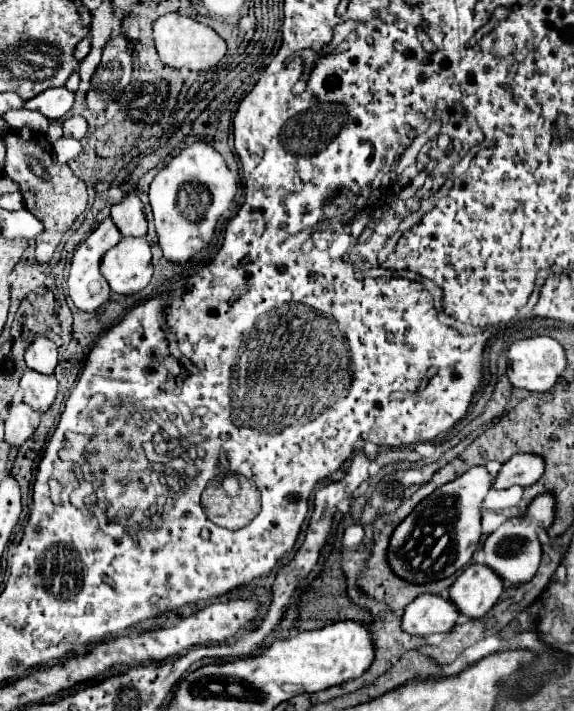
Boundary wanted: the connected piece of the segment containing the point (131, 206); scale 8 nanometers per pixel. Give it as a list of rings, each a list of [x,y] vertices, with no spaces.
[[[128,195],[124,201],[112,205],[112,221],[124,237],[144,237],[148,229],[144,205],[138,195]]]

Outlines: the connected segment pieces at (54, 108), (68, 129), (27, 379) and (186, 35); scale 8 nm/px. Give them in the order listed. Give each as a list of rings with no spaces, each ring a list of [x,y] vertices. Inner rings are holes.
[[[54,87],[26,101],[24,107],[40,111],[48,119],[62,119],[72,109],[72,105],[74,105],[74,93],[68,91],[66,87]]]
[[[72,115],[62,123],[62,129],[64,129],[64,137],[84,139],[88,125],[86,125],[86,119],[82,115]]]
[[[26,371],[20,379],[24,391],[24,403],[34,411],[48,411],[56,399],[56,379],[54,375],[38,375],[36,371]]]
[[[166,13],[154,23],[154,41],[162,63],[176,69],[204,71],[214,67],[226,55],[226,41],[208,25],[198,23],[180,13]]]

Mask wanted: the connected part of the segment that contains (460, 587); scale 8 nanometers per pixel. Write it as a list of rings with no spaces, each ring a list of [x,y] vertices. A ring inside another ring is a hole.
[[[484,563],[468,565],[450,587],[450,599],[454,605],[460,607],[460,613],[472,619],[478,619],[490,611],[502,593],[502,577]]]

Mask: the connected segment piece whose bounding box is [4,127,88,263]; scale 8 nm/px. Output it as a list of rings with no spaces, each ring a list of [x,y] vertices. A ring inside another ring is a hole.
[[[10,129],[4,135],[6,141],[6,163],[4,173],[20,187],[26,209],[44,223],[42,235],[36,239],[36,261],[48,263],[60,245],[64,233],[82,215],[88,203],[88,187],[78,179],[68,165],[60,165],[52,149],[44,143],[44,135],[36,135],[32,129]],[[48,155],[48,157],[38,157]],[[52,155],[52,157],[50,157]]]

